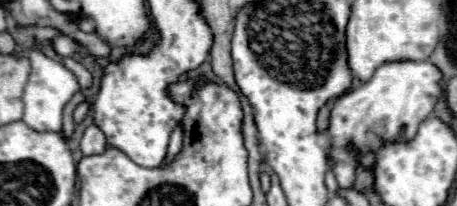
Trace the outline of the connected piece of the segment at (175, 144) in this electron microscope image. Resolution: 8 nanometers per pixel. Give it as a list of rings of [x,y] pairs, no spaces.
[[[176,126],[176,130],[172,132],[172,138],[170,138],[170,152],[166,156],[166,162],[170,162],[180,152],[180,148],[182,148],[182,128]]]

